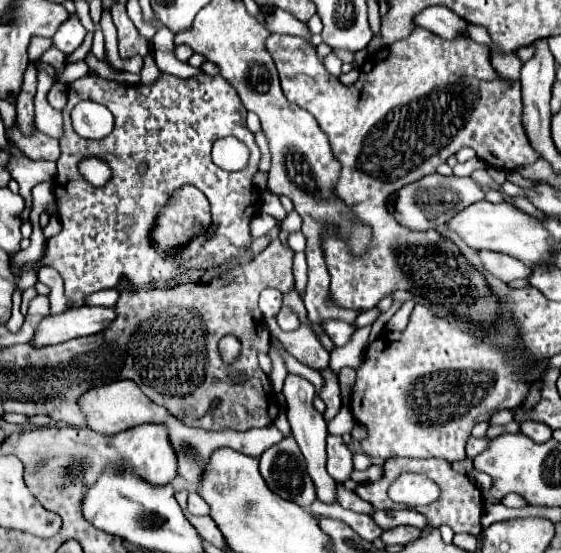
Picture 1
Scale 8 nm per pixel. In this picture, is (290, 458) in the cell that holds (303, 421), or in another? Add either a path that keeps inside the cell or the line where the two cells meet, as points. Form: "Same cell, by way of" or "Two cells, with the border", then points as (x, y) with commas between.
Two cells, with the border (291, 436), (298, 443), (299, 452), (305, 457), (309, 478), (312, 478), (313, 486), (316, 488), (317, 500)

